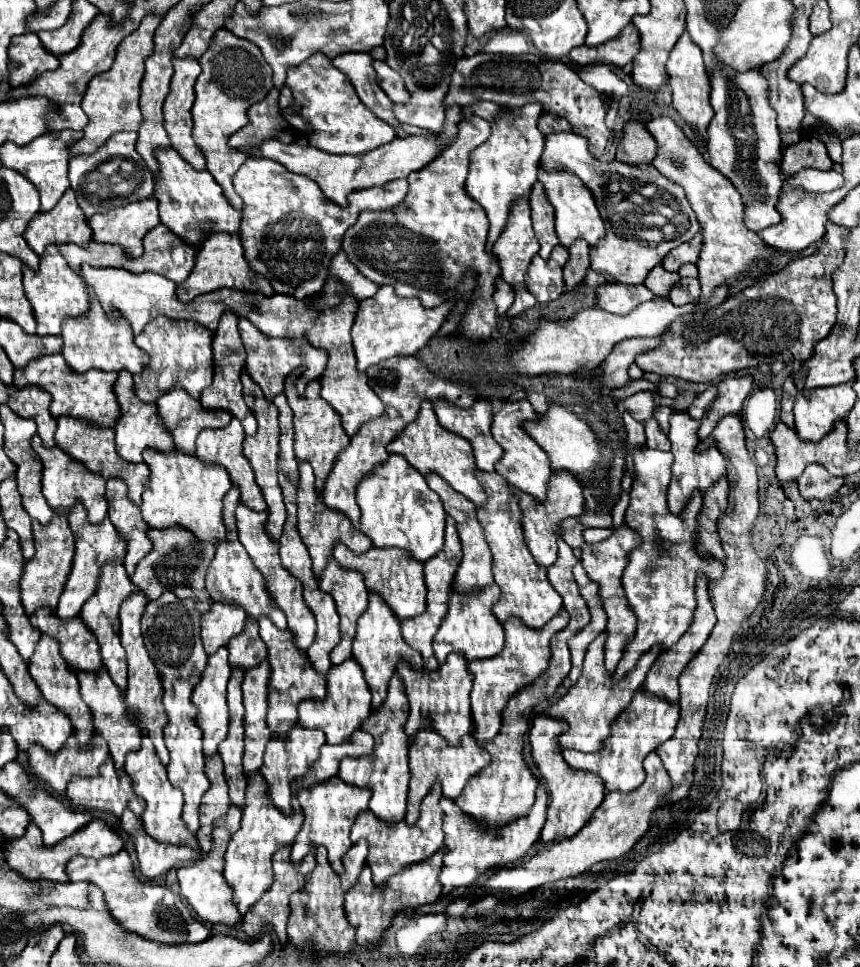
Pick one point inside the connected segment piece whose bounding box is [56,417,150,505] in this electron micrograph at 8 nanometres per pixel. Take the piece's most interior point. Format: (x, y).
(94, 446)

